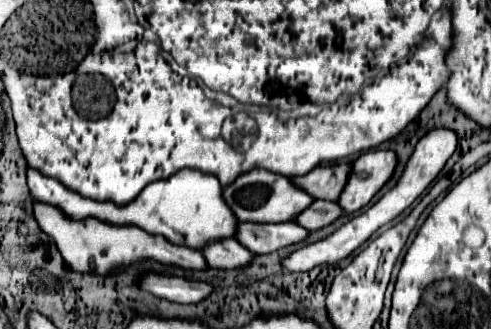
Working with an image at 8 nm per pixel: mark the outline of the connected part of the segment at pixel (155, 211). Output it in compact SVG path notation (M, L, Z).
M28 169L28 187L34 201L58 207L66 217L74 221L94 217L110 225L132 225L144 229L146 233L162 235L174 245L184 245L196 251L204 249L212 241L234 237L238 229L238 219L234 217L234 213L230 211L230 207L222 197L220 181L214 175L196 169L182 169L168 179L154 181L154 185L146 185L142 193L122 209L110 205L110 201L102 203L102 201L90 201L78 197L78 193L70 193L62 189L58 181L42 177L40 173L34 173L34 169Z

